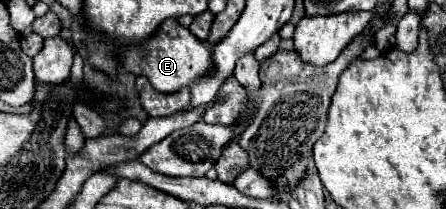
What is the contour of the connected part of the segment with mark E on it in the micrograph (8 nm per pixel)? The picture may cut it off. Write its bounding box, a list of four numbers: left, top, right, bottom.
[122,18,214,94]

